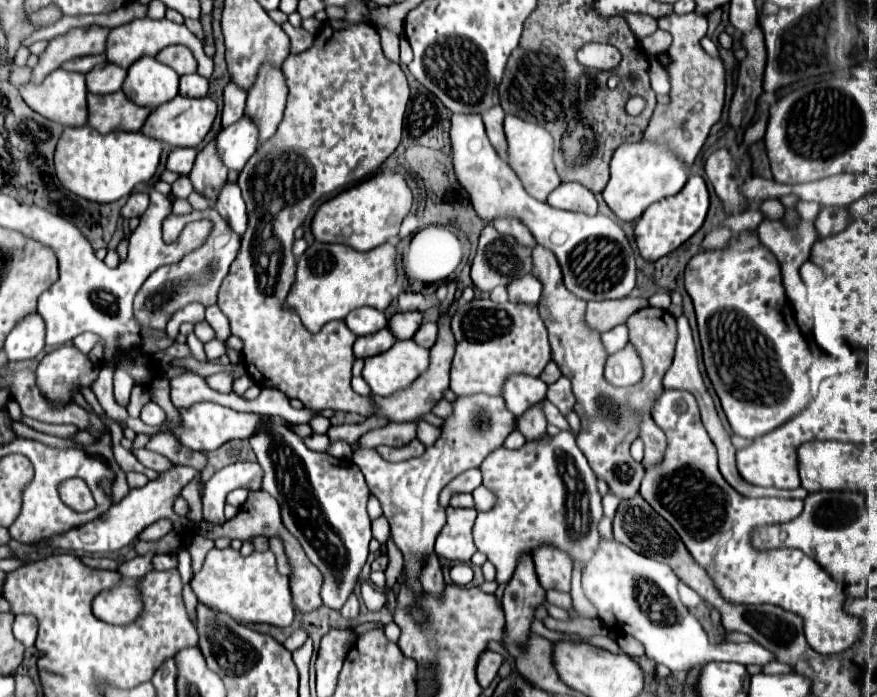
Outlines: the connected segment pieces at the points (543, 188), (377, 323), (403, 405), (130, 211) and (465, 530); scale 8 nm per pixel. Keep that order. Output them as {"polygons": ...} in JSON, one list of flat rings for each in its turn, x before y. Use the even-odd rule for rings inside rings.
{"polygons":[[[511,114,505,116,505,134,507,134,507,144,509,144,511,168,519,174,525,190,533,198,545,202,547,196,561,184,559,174,557,174,555,164,553,164,553,140,551,140,551,134,543,126,525,122,525,120,515,118]],[[365,306,365,308,357,308,355,312,349,312,349,316,345,318,345,324,357,336,367,336,367,334,373,334,373,332,379,332,381,328,385,328,387,318,383,312]],[[453,302,449,316,439,322,439,328,441,328,439,340,431,348,431,368,427,370,427,376,421,376,419,380,415,380,415,384,411,384,411,388,405,388,403,392,395,392,393,396,387,396,387,398,373,396,373,406,375,406,373,416,387,418,389,422,415,422,423,414,429,414,439,400,443,400,443,392,449,388,449,368,455,352,455,338,451,336,451,330,449,330,449,318,451,318,451,312,455,312,455,308,457,308,457,302]],[[133,192,127,200,127,204,123,206,121,210,121,216,123,218,135,218,135,216,141,216,149,206,149,194,145,192]],[[447,508,447,524,437,536,435,552,447,560,469,562,477,552,473,542,473,524,477,510,467,508]]]}

